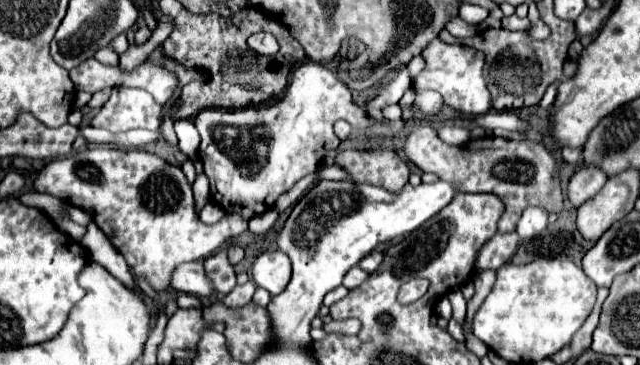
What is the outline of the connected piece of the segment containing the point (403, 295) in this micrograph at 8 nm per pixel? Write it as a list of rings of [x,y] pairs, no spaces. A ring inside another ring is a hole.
[[[411,279],[407,285],[401,285],[397,300],[401,304],[411,304],[421,299],[429,289],[429,281],[427,279]]]

